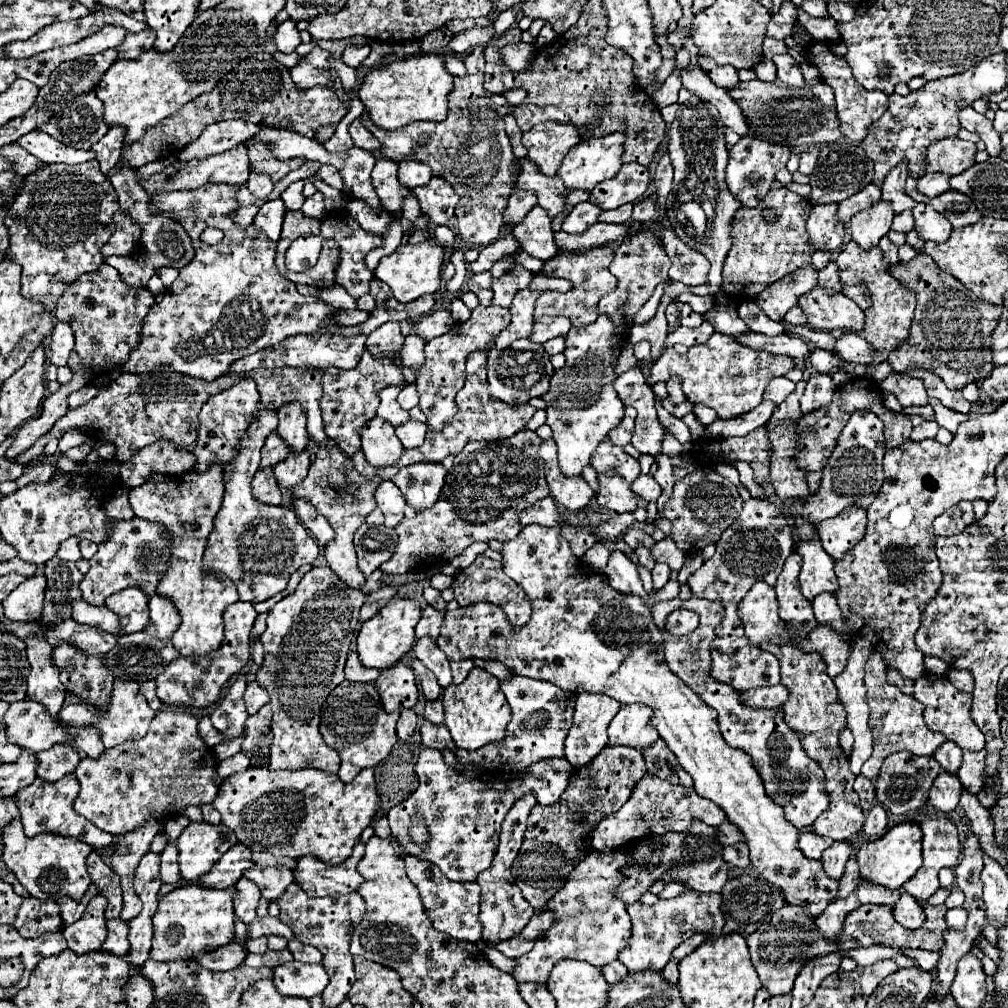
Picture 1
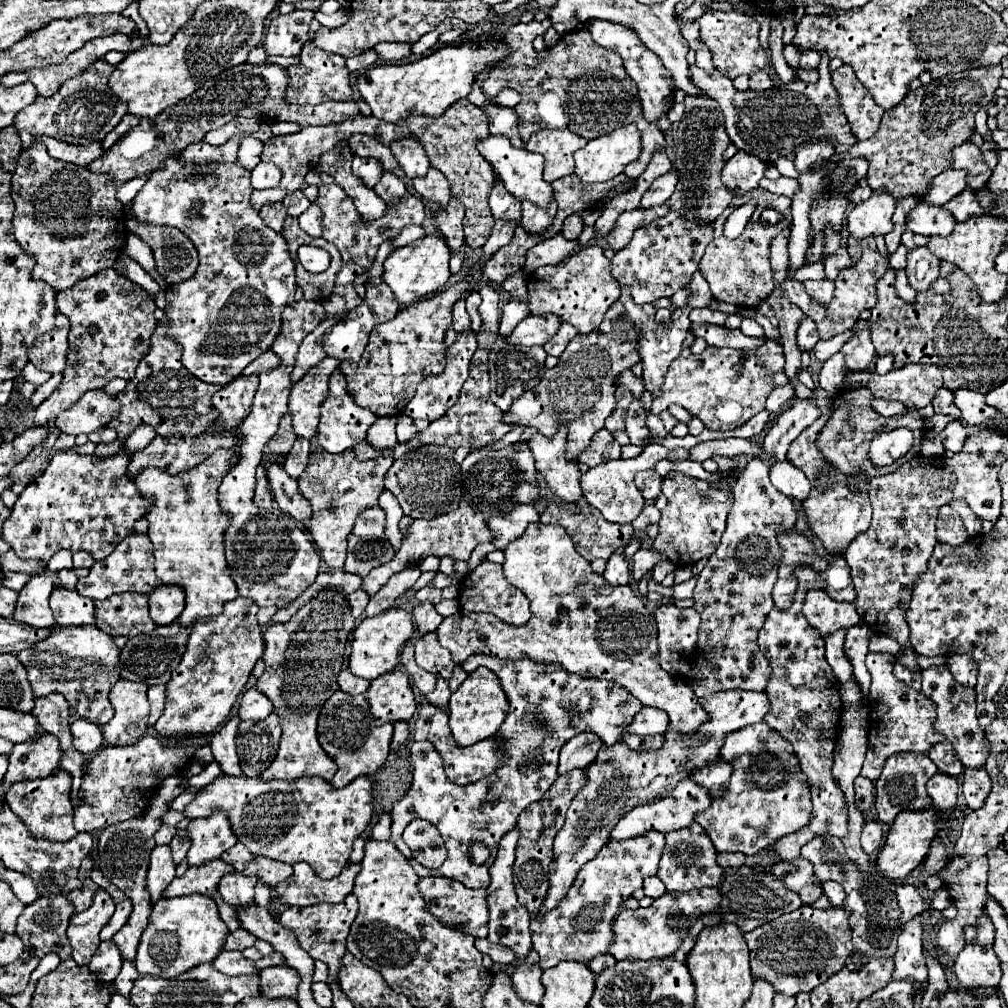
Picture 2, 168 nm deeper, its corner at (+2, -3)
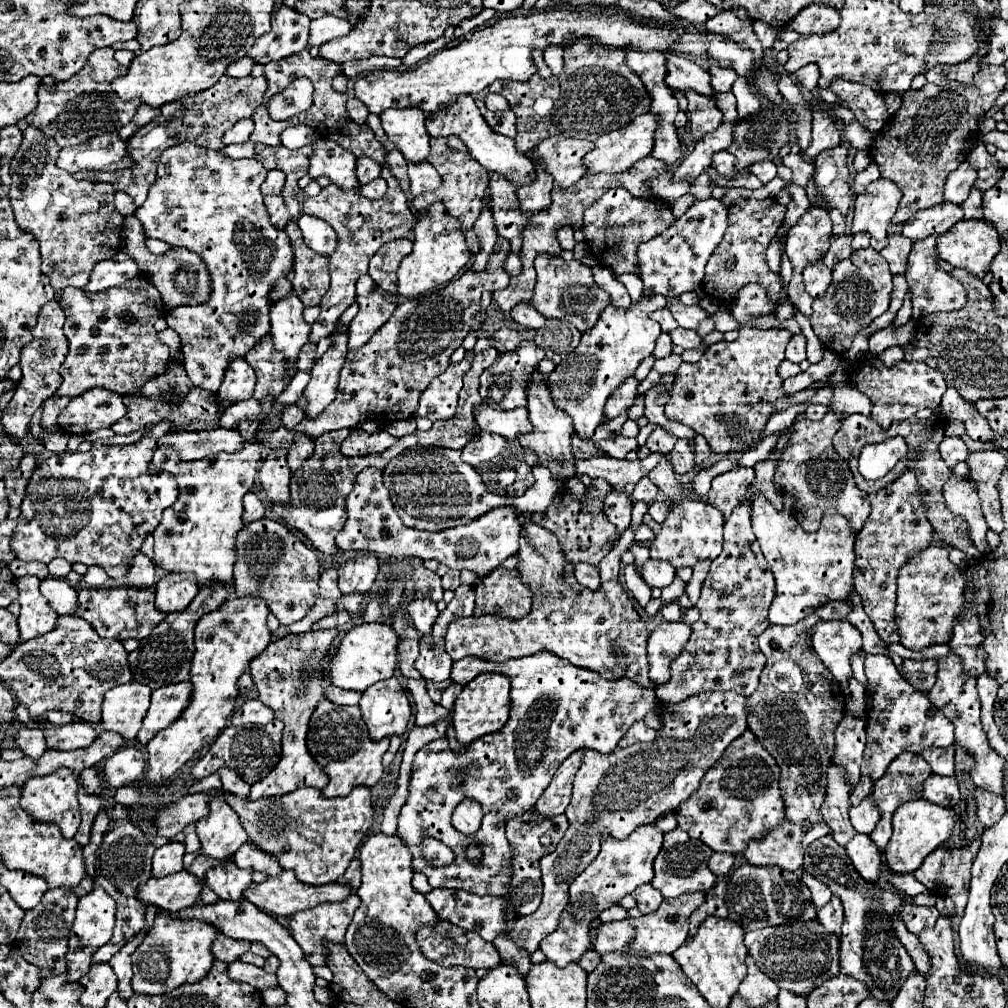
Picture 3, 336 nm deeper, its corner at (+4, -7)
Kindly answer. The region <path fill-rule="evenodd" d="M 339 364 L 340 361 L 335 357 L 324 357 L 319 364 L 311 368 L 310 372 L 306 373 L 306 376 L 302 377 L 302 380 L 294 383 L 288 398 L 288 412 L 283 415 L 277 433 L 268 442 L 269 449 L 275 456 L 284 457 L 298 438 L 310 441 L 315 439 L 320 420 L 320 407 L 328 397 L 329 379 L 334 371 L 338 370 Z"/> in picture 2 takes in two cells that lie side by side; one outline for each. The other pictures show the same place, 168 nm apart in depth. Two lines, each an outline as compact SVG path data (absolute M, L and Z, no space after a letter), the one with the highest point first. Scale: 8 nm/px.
M324 357L311 368L302 380L294 383L288 398L288 413L292 418L292 429L297 438L313 441L320 420L320 407L328 397L329 379L338 370L340 361L335 357Z
M287 412L279 423L277 433L268 442L269 449L275 456L280 455L284 457L286 453L289 453L297 439L295 430L292 429L291 414Z

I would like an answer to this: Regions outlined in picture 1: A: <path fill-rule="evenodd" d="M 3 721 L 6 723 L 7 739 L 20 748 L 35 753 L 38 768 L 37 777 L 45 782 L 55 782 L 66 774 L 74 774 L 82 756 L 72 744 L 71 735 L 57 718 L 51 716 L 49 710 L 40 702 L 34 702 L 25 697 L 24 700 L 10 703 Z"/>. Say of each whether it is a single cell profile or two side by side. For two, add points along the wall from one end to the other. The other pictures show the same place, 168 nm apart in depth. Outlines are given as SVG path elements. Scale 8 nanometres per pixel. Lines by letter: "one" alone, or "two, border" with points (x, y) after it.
A: two, border (71, 744), (53, 745), (35, 754)

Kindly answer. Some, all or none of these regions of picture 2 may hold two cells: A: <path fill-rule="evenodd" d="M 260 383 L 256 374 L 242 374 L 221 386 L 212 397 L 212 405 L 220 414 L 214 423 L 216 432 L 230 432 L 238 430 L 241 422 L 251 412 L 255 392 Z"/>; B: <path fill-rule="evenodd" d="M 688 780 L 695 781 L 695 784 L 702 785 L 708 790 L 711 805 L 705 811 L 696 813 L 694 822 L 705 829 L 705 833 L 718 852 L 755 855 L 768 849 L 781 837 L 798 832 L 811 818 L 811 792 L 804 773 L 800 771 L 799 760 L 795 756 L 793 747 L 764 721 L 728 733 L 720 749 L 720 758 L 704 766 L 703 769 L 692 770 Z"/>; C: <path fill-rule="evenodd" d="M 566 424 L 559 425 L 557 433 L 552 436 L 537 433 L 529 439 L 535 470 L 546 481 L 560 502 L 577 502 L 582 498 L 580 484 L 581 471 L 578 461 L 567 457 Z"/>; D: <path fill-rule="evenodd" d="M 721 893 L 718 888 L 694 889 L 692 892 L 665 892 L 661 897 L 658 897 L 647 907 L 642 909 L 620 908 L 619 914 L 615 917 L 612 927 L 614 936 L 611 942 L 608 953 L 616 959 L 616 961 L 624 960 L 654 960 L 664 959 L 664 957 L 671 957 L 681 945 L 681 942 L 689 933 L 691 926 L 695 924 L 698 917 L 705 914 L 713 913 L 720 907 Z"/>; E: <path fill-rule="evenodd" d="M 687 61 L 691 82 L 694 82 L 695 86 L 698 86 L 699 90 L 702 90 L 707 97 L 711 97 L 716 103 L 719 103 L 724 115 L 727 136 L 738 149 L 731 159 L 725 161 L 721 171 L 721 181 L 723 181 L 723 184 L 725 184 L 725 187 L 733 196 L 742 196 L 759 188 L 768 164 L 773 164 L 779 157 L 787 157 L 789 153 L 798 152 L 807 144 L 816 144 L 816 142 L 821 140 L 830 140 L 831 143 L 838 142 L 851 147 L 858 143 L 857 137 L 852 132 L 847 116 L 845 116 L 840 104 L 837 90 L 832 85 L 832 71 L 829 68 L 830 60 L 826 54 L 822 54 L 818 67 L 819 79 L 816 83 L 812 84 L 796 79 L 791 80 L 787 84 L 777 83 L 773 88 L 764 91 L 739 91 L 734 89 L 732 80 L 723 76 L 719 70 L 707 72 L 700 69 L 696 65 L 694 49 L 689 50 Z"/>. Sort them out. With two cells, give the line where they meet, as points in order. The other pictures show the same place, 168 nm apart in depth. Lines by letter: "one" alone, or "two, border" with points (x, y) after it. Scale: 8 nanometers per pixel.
A: one
B: two, border (720, 757), (730, 765), (731, 774), (723, 786), (723, 790), (717, 796), (711, 798)
C: one
D: one
E: two, border (738, 151), (744, 150), (768, 163)

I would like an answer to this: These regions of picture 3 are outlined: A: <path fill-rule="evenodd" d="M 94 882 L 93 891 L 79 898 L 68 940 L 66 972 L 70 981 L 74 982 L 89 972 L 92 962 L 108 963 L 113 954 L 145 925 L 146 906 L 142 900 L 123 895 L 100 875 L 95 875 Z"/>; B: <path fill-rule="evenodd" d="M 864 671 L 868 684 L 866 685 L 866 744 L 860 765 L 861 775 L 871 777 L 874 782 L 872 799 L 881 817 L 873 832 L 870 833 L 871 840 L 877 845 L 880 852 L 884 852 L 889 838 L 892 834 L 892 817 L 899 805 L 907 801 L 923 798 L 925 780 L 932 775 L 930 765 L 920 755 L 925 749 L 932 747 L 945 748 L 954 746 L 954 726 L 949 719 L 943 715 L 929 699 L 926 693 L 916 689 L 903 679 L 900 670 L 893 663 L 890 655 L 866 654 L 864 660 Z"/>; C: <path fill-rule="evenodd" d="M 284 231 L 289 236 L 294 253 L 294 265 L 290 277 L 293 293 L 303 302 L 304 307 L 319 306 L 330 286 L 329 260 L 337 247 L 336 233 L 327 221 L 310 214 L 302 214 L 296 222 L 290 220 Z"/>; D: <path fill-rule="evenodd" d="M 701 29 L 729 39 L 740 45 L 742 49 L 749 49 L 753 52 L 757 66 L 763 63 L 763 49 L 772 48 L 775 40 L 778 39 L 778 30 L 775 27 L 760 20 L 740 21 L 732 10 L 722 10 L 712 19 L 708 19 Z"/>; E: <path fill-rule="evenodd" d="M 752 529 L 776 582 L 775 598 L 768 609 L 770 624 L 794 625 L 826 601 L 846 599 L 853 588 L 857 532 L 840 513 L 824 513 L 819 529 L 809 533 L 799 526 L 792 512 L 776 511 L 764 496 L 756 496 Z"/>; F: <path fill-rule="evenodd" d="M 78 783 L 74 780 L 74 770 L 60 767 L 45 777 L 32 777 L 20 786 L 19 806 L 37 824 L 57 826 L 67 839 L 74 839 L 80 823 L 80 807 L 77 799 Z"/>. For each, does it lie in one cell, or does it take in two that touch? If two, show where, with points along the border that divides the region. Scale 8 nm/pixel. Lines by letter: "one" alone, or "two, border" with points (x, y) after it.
A: two, border (95, 883), (114, 901), (115, 922), (112, 935), (91, 956), (92, 961)
B: two, border (919, 754), (909, 751), (901, 752), (888, 765), (882, 775), (873, 781)
C: two, border (296, 221), (303, 241), (316, 252), (329, 256)
D: two, border (752, 22), (753, 32), (763, 48)
E: one
F: one

